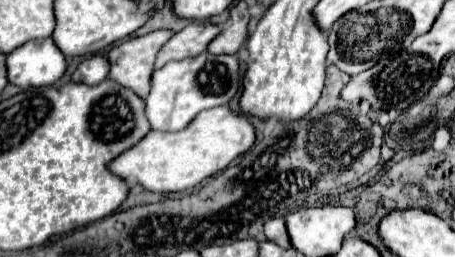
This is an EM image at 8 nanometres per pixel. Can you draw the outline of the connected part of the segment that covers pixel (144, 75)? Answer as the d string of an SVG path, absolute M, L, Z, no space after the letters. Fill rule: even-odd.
M155 30L151 34L115 44L107 52L107 58L111 62L109 78L145 98L151 90L151 74L155 70L157 52L171 36L171 30Z

